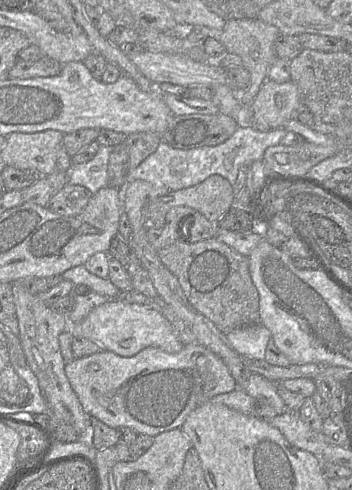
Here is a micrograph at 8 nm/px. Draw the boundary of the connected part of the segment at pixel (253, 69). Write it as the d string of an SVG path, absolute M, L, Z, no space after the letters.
M258 18L230 19L225 21L222 31L219 32L219 41L225 46L227 52L241 57L243 67L250 74L250 86L238 93L238 100L243 105L250 105L259 92L261 86L268 78L268 71L278 58L275 52L275 41L280 36L280 30Z

